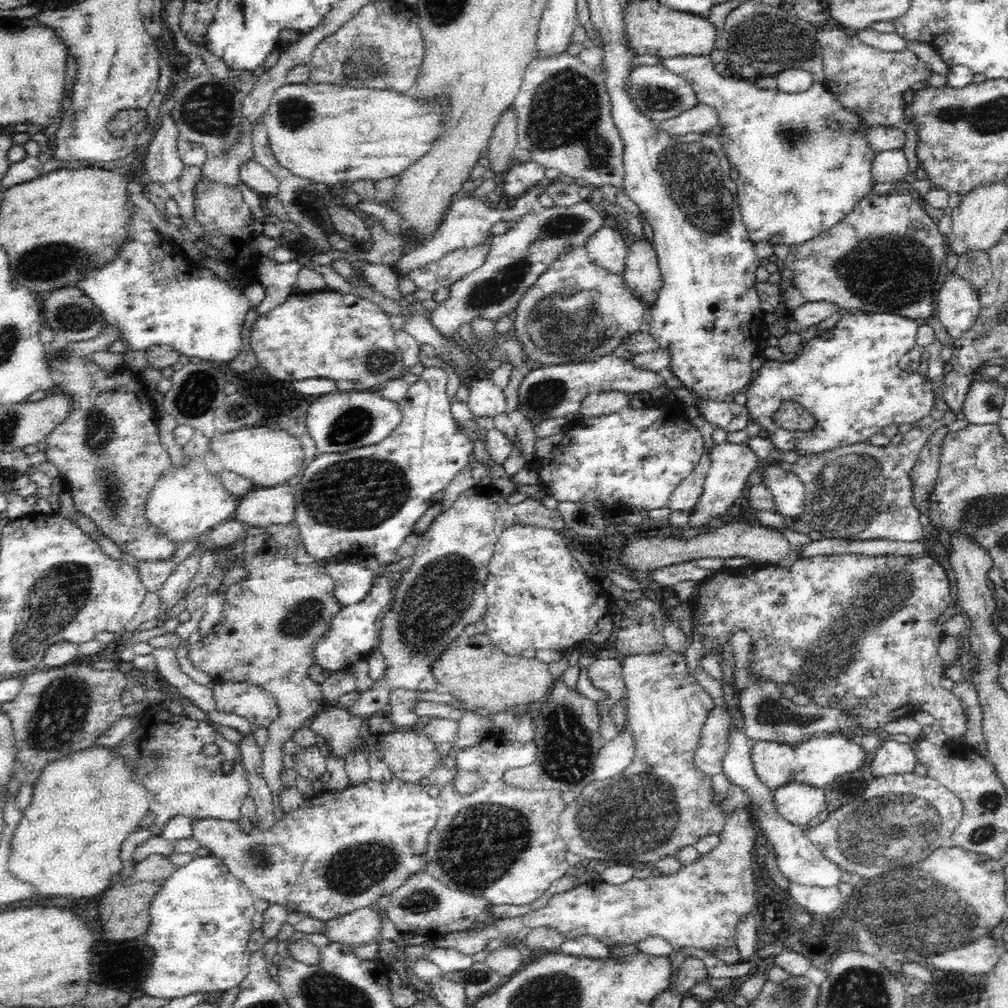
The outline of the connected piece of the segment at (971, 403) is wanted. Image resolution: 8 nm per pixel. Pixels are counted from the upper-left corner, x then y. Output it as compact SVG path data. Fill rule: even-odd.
M983 366L976 370L973 382L962 411L966 421L972 424L996 424L999 422L1000 410L1004 406L1005 388L995 383L981 382Z

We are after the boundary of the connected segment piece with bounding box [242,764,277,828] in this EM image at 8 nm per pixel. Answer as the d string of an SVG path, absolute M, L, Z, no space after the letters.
M243 766L243 773L249 784L249 795L256 804L256 816L260 820L261 828L270 828L276 822L275 810L277 807L276 796L270 790L263 773L254 773Z

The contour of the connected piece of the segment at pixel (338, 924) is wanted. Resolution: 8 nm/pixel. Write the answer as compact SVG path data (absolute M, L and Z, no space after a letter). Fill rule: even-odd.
M372 906L359 908L355 911L326 921L324 935L339 942L339 944L362 944L375 940L382 930L382 915L372 909Z

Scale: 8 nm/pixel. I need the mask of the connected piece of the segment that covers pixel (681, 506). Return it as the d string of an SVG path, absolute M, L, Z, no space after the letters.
M708 451L703 452L697 468L675 488L671 494L667 507L678 512L691 512L692 508L700 502L704 492L704 483L711 466Z

